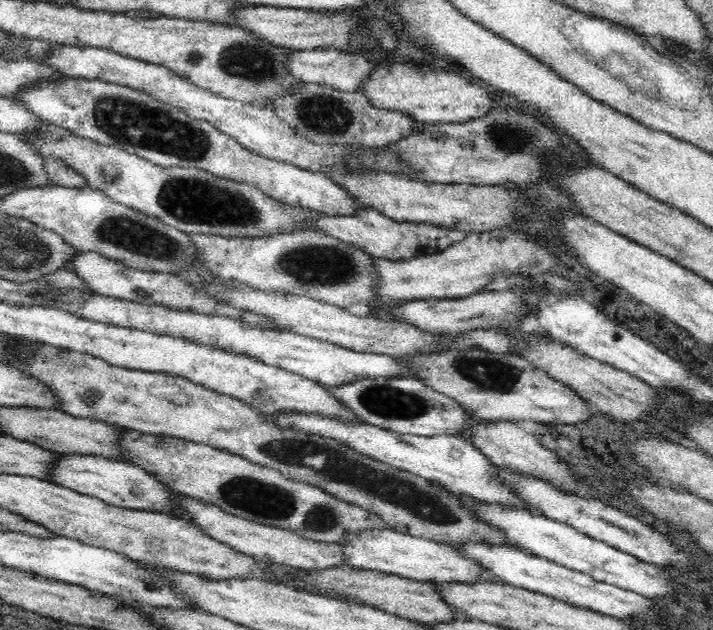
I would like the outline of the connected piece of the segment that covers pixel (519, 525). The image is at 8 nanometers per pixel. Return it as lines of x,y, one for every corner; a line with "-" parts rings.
452,492
457,498
460,509
466,509
472,519
478,523
497,528
503,534
503,539
510,546
529,550
534,556
550,560
570,568
576,572
583,572
594,580
612,584
624,590
637,592
642,596
663,597
672,592
668,588
664,574
658,572
654,566
638,560
635,556
620,552
600,540
594,540
582,532
578,532
569,524
549,520
527,508
513,508
500,503
488,503
464,493

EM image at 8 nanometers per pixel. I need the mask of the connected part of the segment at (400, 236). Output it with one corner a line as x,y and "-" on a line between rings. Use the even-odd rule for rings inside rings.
358,207
353,213
343,215
318,213
313,219
306,219
301,224
301,230
333,236
363,250
369,256
387,259
409,259
420,255
433,255
447,249
468,234
468,232
452,230
440,224
398,222
367,207

